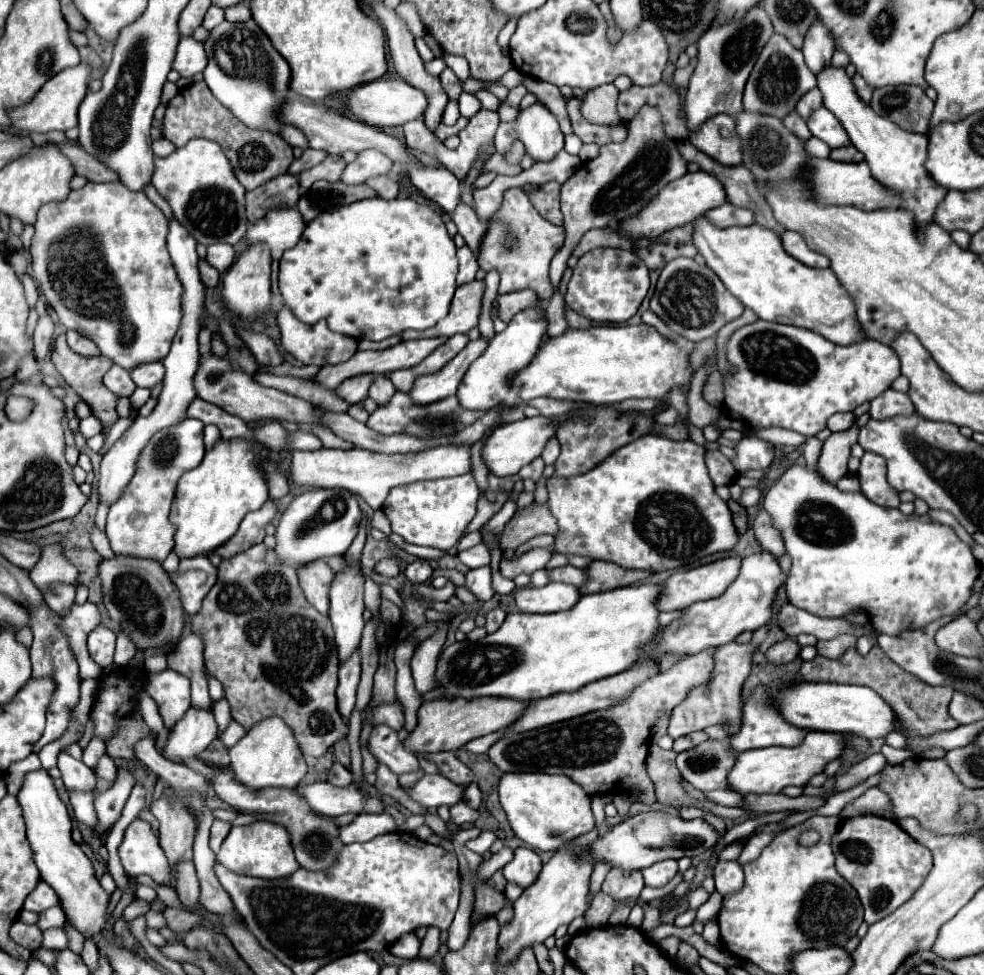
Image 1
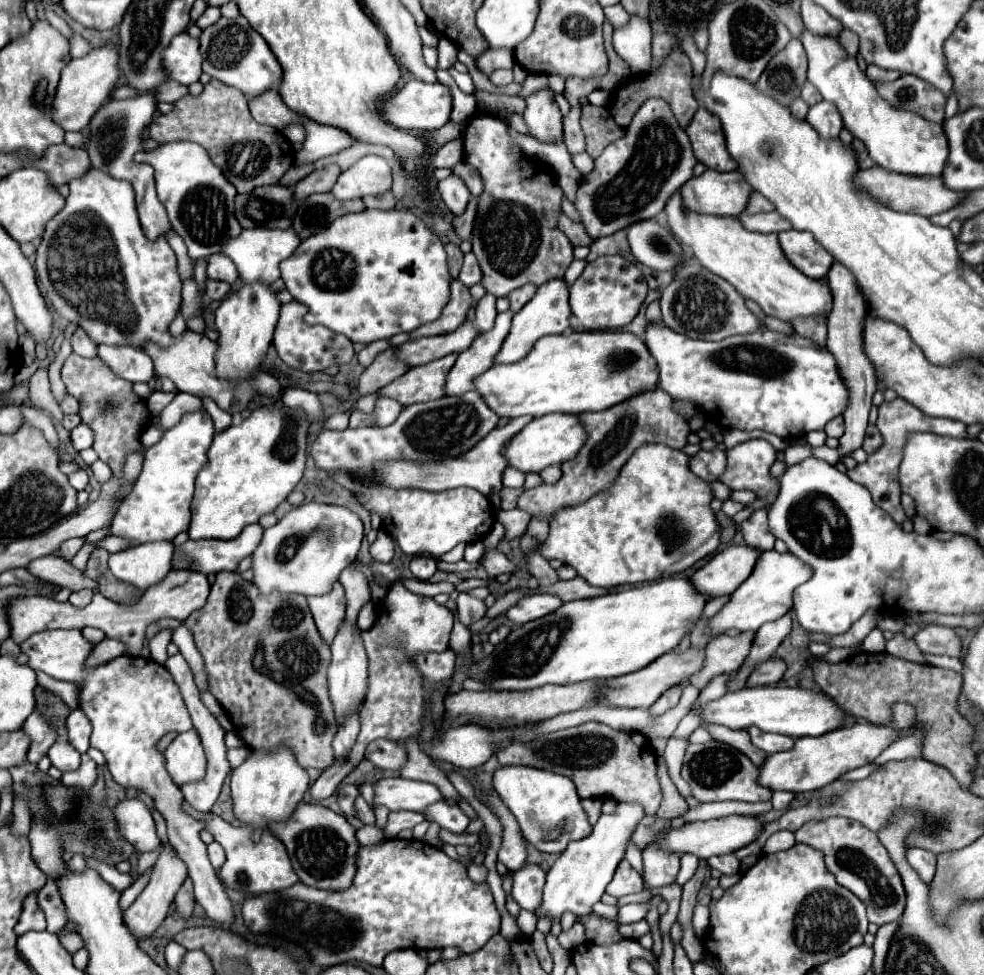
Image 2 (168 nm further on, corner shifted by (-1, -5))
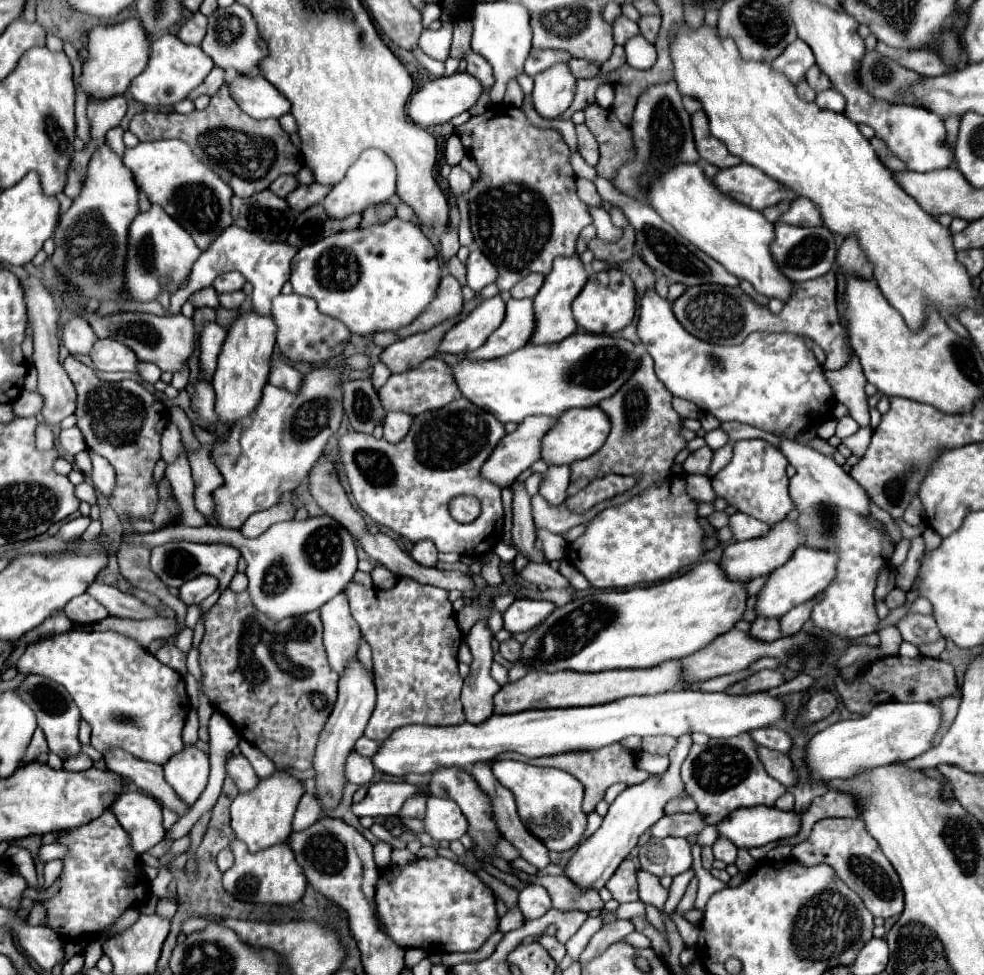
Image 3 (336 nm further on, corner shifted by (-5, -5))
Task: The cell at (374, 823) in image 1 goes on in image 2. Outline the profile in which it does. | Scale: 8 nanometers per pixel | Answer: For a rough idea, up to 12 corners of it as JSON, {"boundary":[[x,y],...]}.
{"boundary":[[393,811],[387,817],[383,833],[397,837],[403,829],[413,829],[425,821],[423,813]]}

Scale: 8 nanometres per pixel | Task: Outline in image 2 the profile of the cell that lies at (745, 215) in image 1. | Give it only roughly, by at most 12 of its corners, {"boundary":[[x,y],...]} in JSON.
{"boundary":[[777,211],[741,213],[747,231],[781,233],[791,229]]}

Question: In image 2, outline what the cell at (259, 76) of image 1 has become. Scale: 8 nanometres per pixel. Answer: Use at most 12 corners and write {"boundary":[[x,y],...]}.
{"boundary":[[221,17],[199,41],[203,73],[253,101],[281,65],[245,17]]}

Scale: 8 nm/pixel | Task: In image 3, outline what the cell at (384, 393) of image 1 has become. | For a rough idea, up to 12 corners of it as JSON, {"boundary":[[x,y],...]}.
{"boundary":[[387,413],[383,439],[399,443],[411,429],[407,413]]}

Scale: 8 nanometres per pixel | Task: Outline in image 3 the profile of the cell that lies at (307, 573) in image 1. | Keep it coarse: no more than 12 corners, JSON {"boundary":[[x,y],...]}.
{"boundary":[[343,593],[325,603],[321,621],[329,663],[343,675],[361,643]]}

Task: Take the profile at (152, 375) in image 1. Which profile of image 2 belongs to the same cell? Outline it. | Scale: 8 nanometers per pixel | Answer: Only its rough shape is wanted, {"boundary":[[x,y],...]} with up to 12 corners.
{"boundary":[[99,345],[99,357],[123,379],[155,379],[153,359],[131,347]]}

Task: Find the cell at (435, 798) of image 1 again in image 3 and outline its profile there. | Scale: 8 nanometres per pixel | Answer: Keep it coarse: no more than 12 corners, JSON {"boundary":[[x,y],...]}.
{"boundary":[[371,783],[365,799],[351,805],[355,817],[391,817],[411,783]]}

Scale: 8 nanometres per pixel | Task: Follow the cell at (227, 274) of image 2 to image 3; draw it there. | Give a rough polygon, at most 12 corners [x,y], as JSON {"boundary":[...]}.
{"boundary":[[229,271],[215,279],[217,293],[239,291],[245,283],[243,275]]}

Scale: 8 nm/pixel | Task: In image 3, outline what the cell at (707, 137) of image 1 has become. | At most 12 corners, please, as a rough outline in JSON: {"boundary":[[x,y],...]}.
{"boundary":[[705,111],[691,115],[695,145],[703,161],[719,169],[735,167],[723,141],[709,131]]}

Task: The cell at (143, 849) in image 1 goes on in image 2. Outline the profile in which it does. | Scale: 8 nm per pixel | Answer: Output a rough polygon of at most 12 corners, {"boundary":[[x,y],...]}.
{"boundary":[[139,799],[115,809],[119,831],[137,853],[161,845],[151,811]]}

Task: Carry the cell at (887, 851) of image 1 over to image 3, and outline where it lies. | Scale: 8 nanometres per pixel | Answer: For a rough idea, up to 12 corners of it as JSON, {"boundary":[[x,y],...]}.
{"boundary":[[821,819],[793,847],[827,863],[875,917],[903,911],[899,877],[861,819]]}

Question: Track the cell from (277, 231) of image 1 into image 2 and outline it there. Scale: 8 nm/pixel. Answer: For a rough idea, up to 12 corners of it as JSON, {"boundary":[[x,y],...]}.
{"boundary":[[293,227],[243,229],[223,253],[245,283],[279,279]]}

